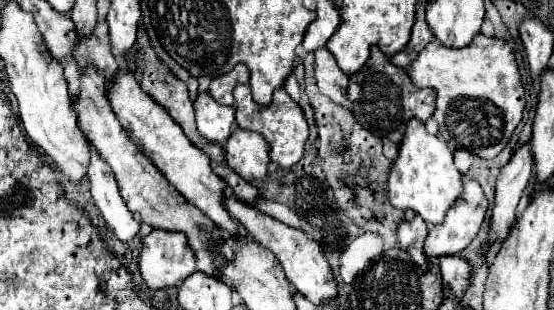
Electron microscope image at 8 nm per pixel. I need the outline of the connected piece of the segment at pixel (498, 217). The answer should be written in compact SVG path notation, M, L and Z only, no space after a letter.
M523 144L521 148L517 148L511 156L511 160L501 168L501 174L497 176L497 186L495 186L495 206L493 206L493 220L491 220L491 234L489 234L489 244L485 250L489 250L489 246L497 240L497 238L505 238L511 230L511 226L515 224L515 210L517 204L521 200L521 194L529 182L533 174L533 156L529 152L529 144Z

